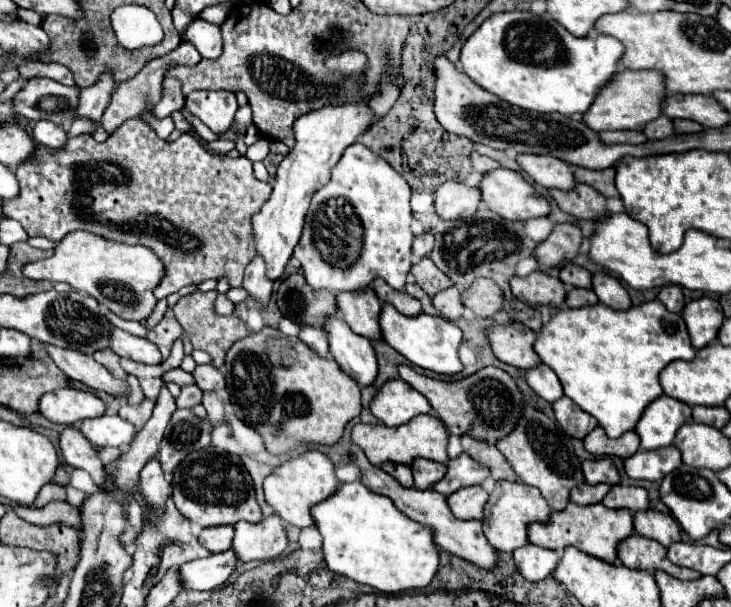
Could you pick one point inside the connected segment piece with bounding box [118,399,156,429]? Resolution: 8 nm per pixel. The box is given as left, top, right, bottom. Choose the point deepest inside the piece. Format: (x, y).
(137, 414)

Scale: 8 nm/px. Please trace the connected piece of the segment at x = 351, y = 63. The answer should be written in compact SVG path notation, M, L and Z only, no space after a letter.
M346 51L342 55L330 55L326 59L326 67L340 71L344 75L362 75L366 69L366 55L360 51Z

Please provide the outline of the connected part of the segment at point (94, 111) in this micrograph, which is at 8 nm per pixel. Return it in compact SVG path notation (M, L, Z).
M106 73L96 85L82 89L80 101L76 107L76 117L86 117L86 119L98 123L110 101L112 87L114 87L114 79L112 79L112 75Z

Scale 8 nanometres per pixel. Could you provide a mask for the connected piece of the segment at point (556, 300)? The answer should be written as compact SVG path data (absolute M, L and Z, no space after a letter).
M534 271L528 277L518 277L514 275L510 279L510 287L516 299L538 307L538 305L548 305L558 309L564 303L566 297L566 287L560 283L558 277L546 275L542 271Z

